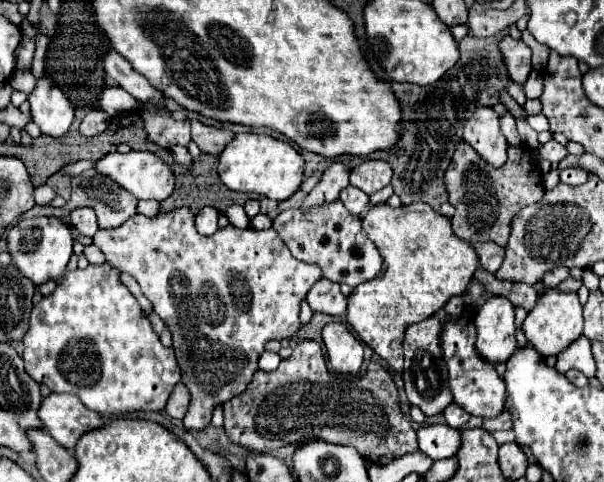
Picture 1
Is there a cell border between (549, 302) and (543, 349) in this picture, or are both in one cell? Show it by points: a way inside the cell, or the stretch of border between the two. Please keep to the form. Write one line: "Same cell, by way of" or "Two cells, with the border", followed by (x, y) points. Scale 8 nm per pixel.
Same cell, by way of (547, 345)

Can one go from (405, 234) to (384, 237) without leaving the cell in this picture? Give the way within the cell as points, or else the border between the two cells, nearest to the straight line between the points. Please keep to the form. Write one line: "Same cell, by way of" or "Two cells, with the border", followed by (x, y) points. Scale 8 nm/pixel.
Same cell, by way of (387, 240)

